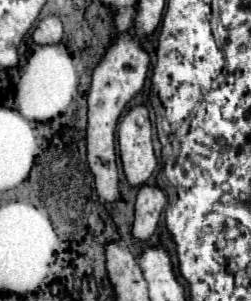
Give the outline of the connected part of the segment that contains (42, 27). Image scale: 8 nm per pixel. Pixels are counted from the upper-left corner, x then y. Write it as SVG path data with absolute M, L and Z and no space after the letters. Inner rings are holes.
M46 16L38 22L32 40L36 44L56 44L62 40L62 22L58 16Z

